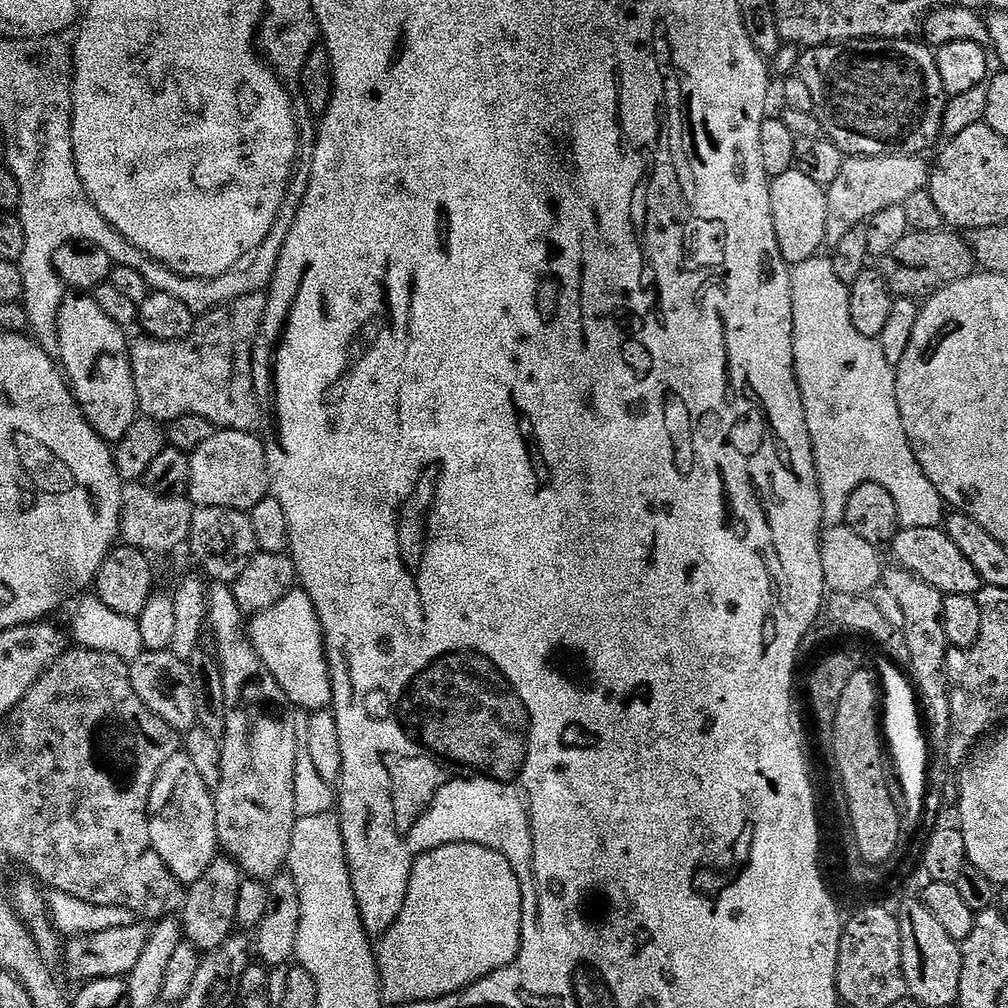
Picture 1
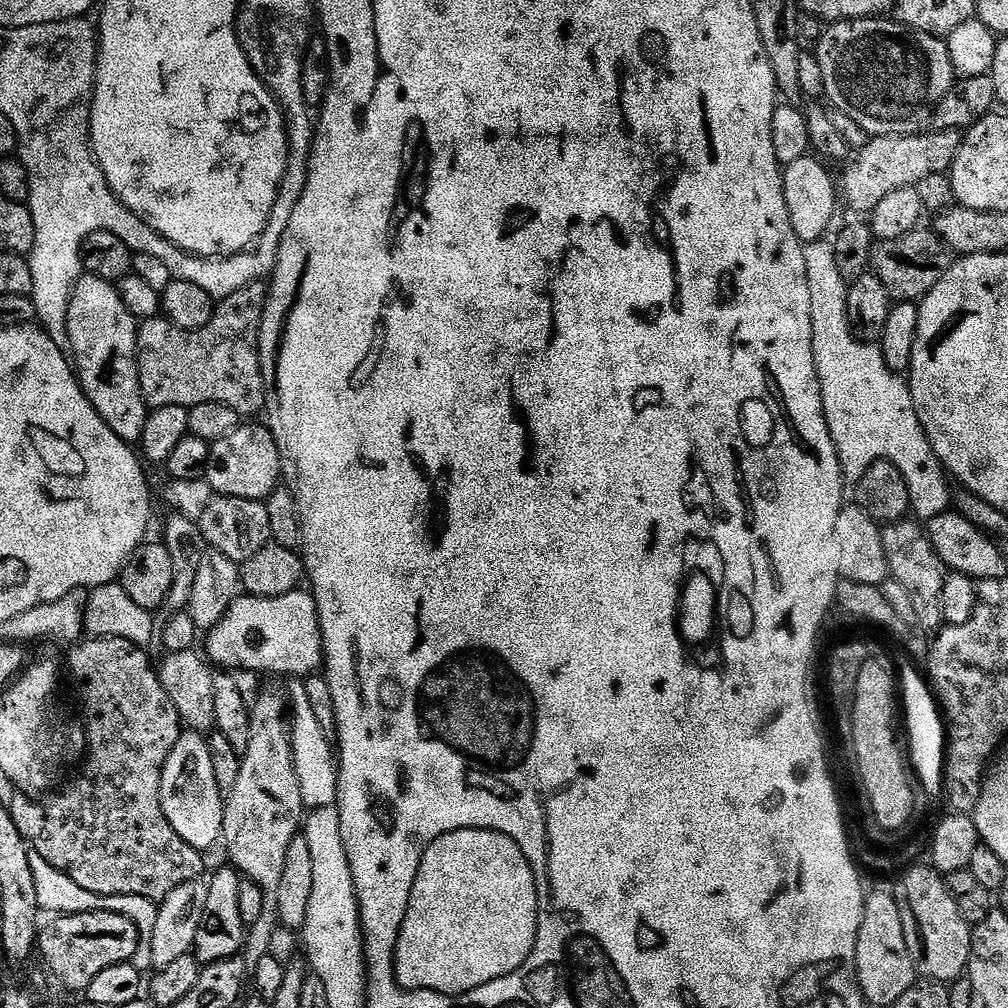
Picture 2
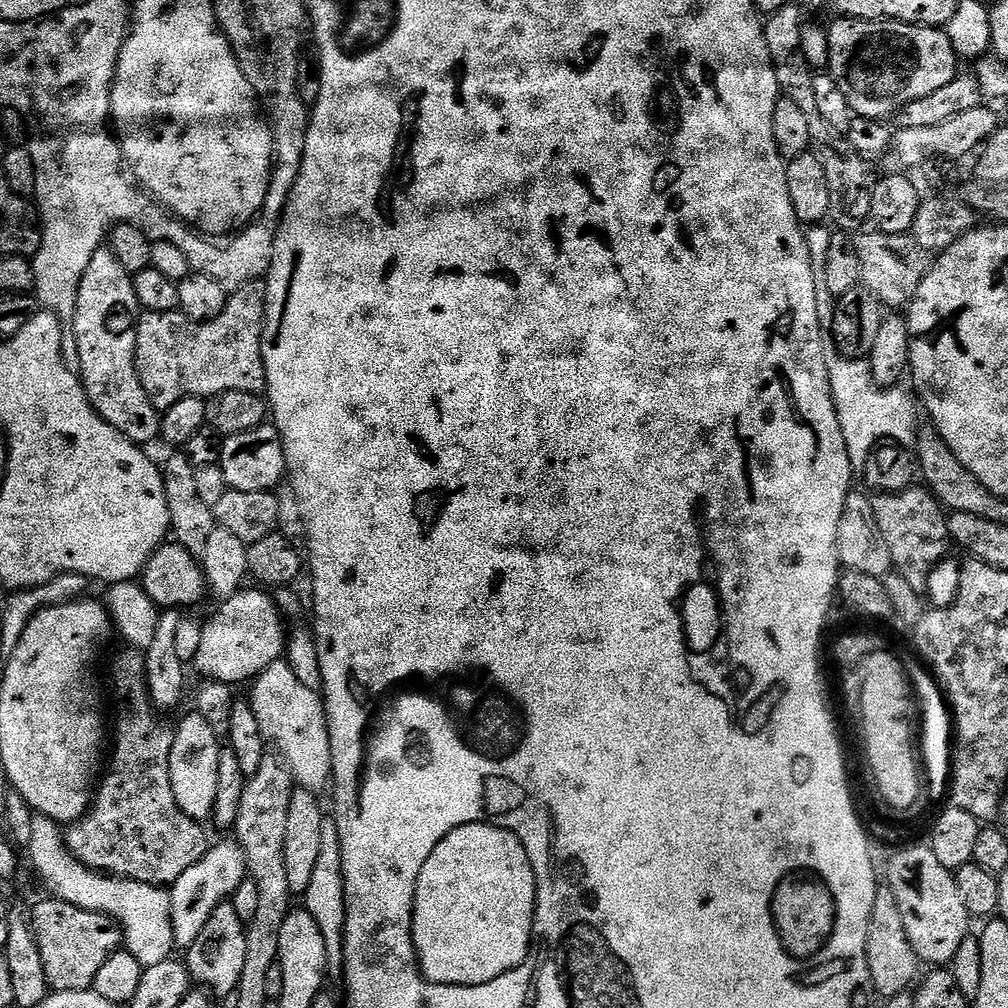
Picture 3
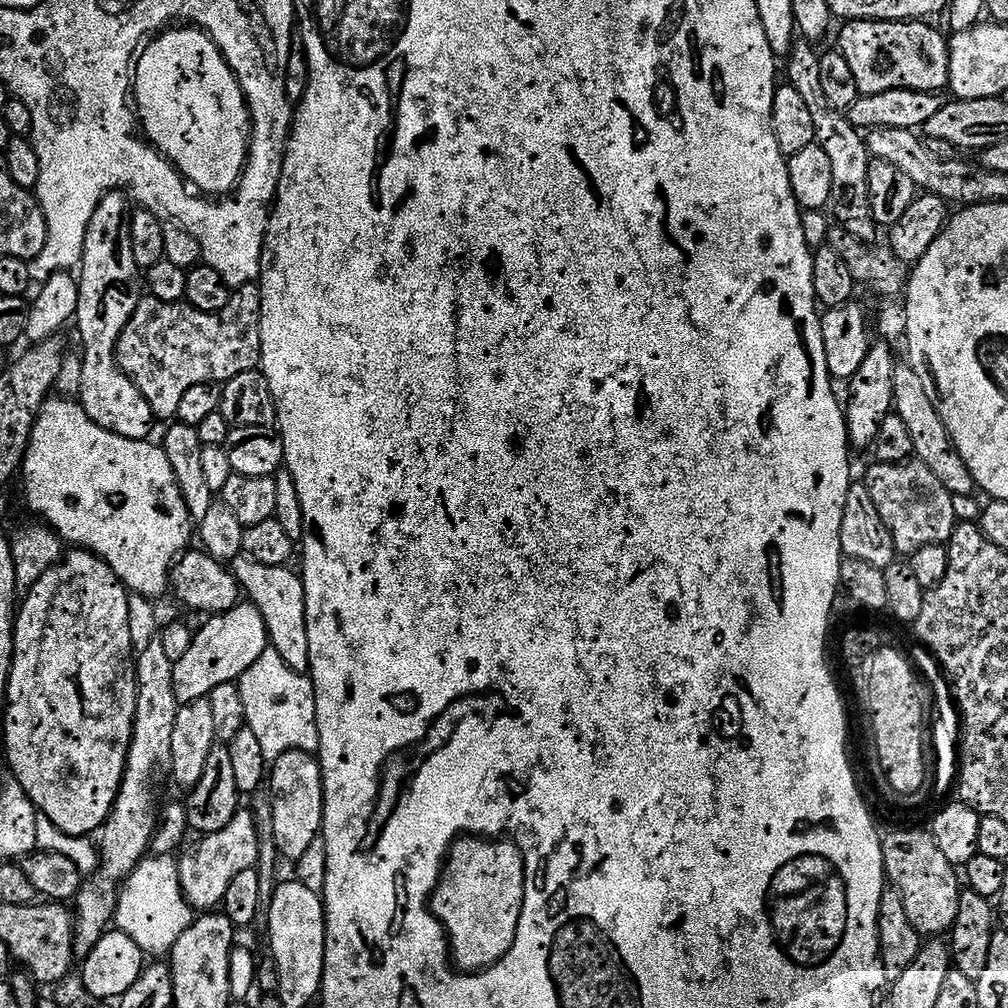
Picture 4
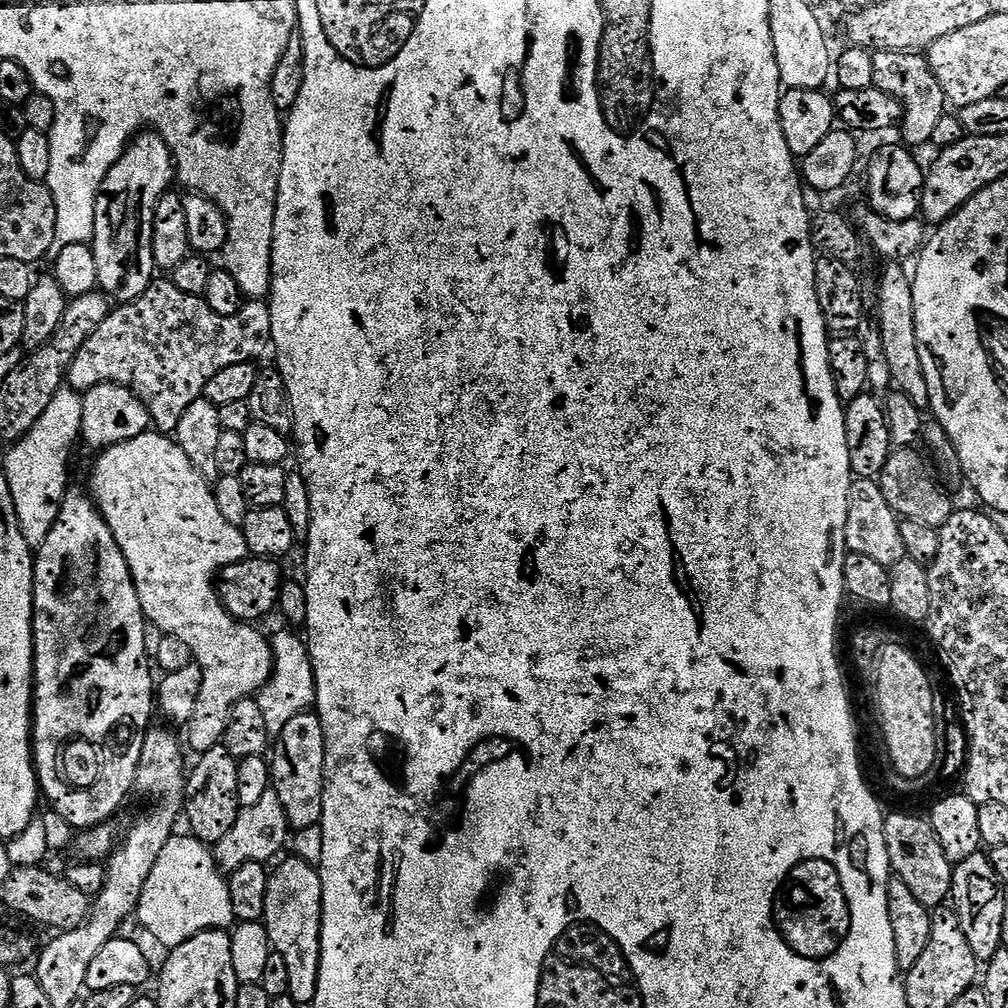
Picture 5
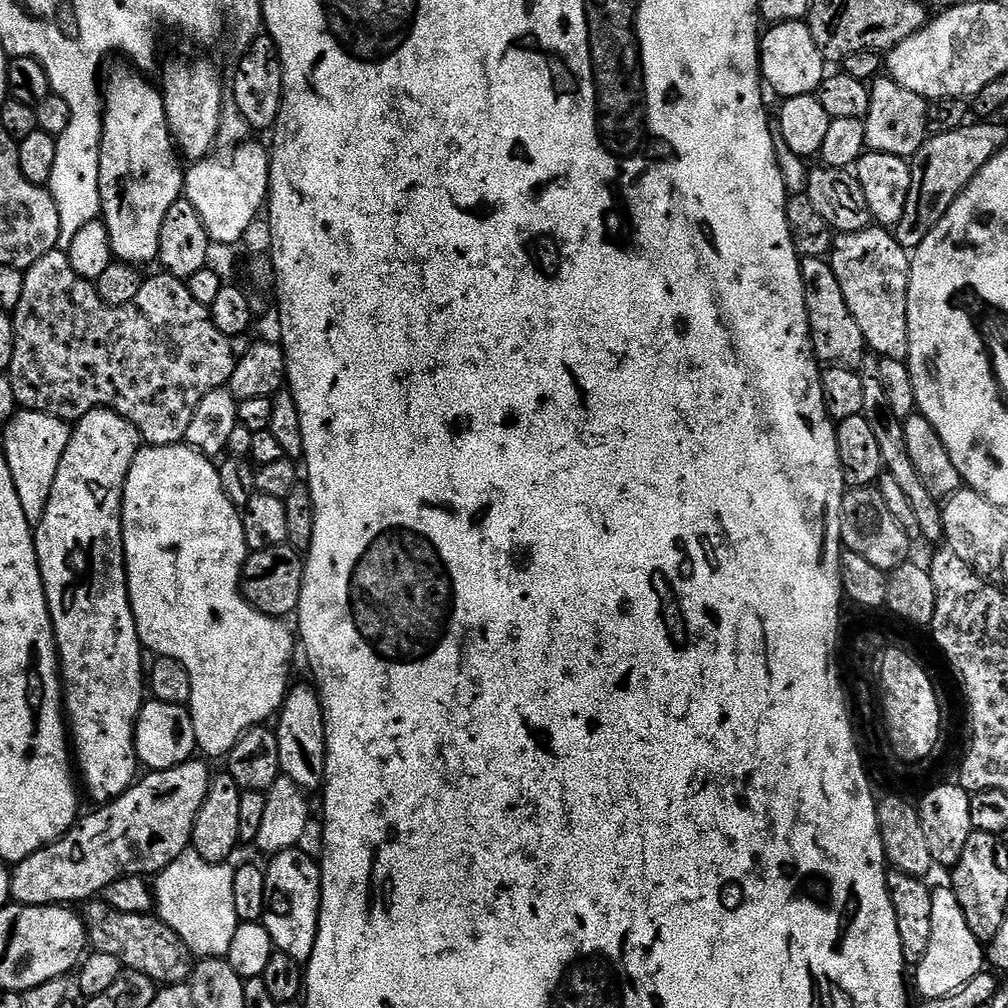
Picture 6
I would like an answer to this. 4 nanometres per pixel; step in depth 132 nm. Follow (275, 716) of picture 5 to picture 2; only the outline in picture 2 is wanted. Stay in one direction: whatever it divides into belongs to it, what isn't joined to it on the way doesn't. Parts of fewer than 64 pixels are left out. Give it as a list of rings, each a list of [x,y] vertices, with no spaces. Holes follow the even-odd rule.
[[[292,682],[287,685],[292,710],[292,749],[294,766],[298,774],[298,790],[302,790],[302,802],[305,809],[330,808],[340,798],[340,770],[338,756],[333,743],[325,735],[312,711],[310,701],[306,699],[303,683]]]

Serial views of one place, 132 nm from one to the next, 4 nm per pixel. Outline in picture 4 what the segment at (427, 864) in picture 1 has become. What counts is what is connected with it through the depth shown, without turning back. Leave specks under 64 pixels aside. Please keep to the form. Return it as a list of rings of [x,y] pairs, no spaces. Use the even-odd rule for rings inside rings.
[[[461,838],[452,845],[448,852],[448,858],[444,865],[443,873],[440,877],[440,885],[433,890],[430,907],[432,913],[438,918],[438,922],[443,926],[444,932],[448,935],[448,947],[450,949],[450,959],[459,971],[465,974],[475,974],[491,968],[501,960],[505,954],[514,946],[516,935],[518,934],[518,922],[522,914],[524,905],[524,895],[526,894],[526,870],[524,869],[524,855],[520,852],[517,844],[513,844],[508,838]]]

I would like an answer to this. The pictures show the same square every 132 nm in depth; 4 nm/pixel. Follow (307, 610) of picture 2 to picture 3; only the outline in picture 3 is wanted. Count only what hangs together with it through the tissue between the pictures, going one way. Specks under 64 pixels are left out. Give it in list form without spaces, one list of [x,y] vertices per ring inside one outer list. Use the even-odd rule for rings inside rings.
[[[241,590],[223,601],[220,609],[204,624],[194,667],[204,675],[205,681],[216,680],[220,684],[239,686],[243,680],[255,680],[262,670],[266,670],[266,666],[285,655],[286,620],[276,607],[275,599],[264,590],[248,591]]]

